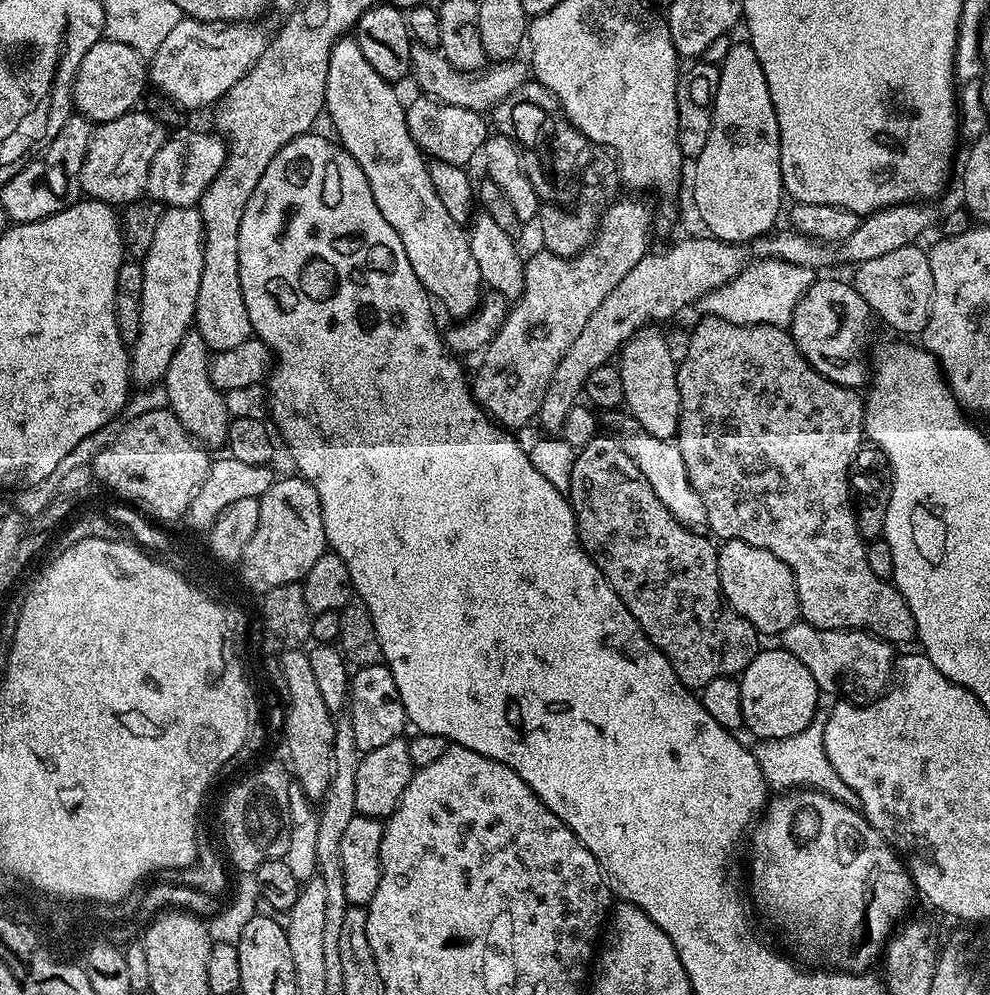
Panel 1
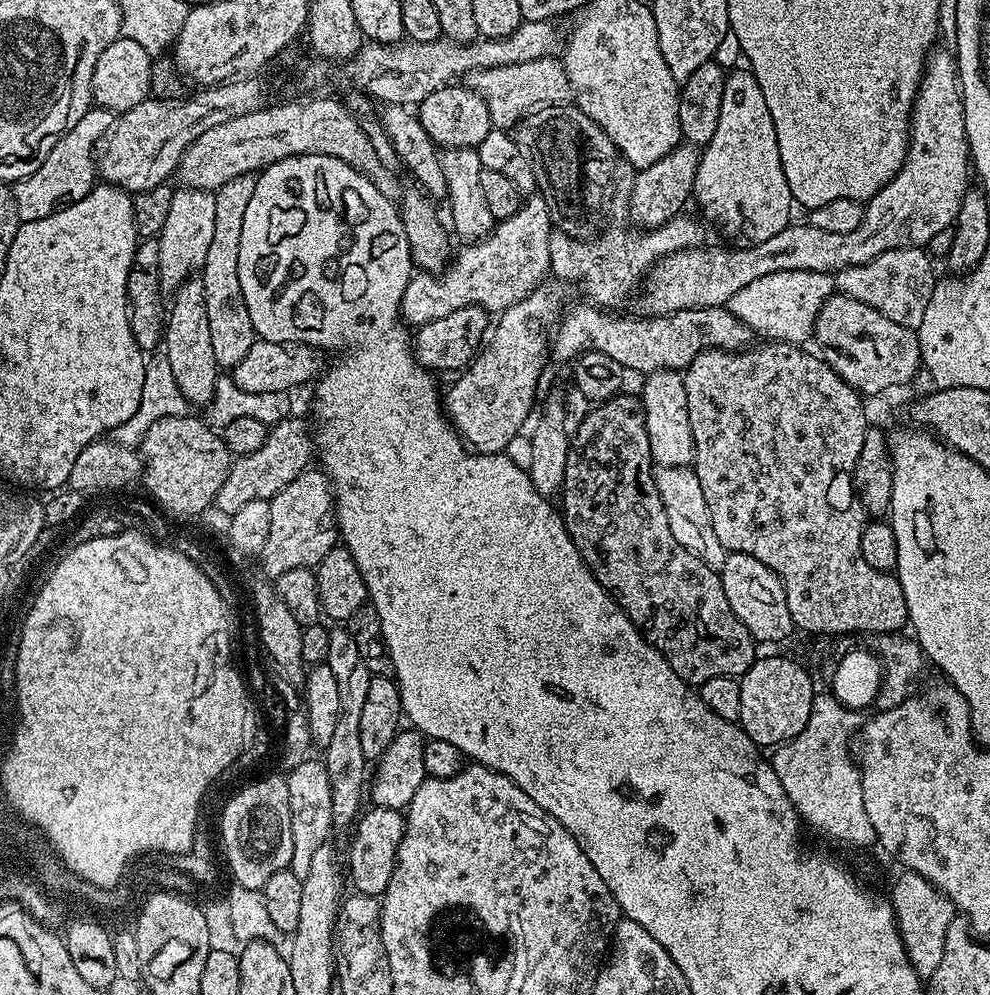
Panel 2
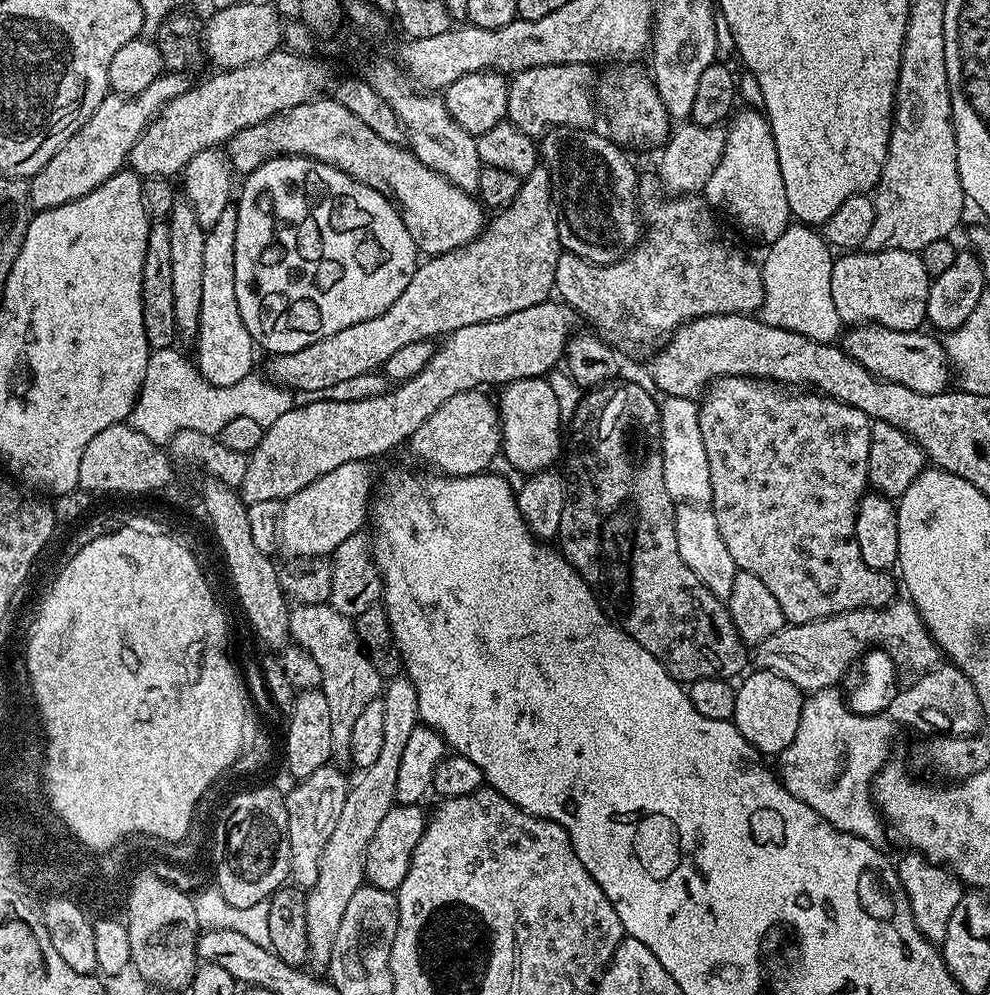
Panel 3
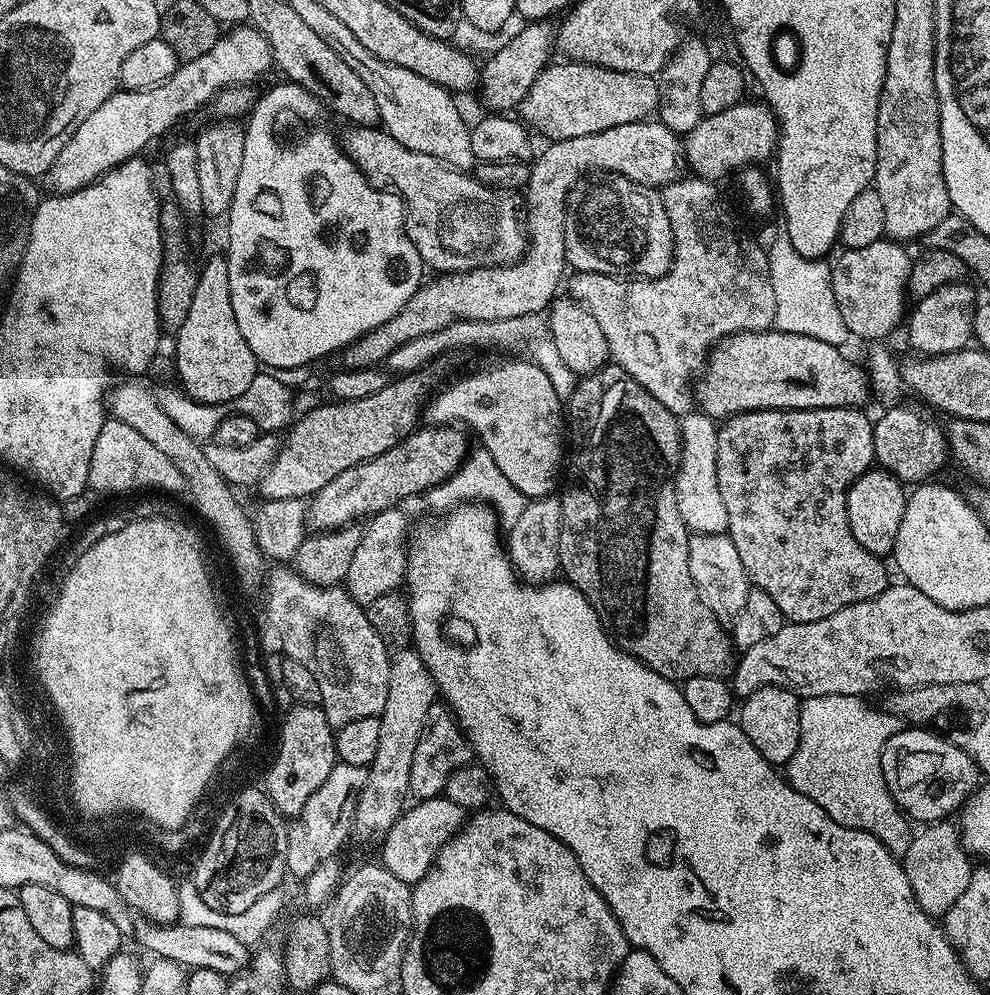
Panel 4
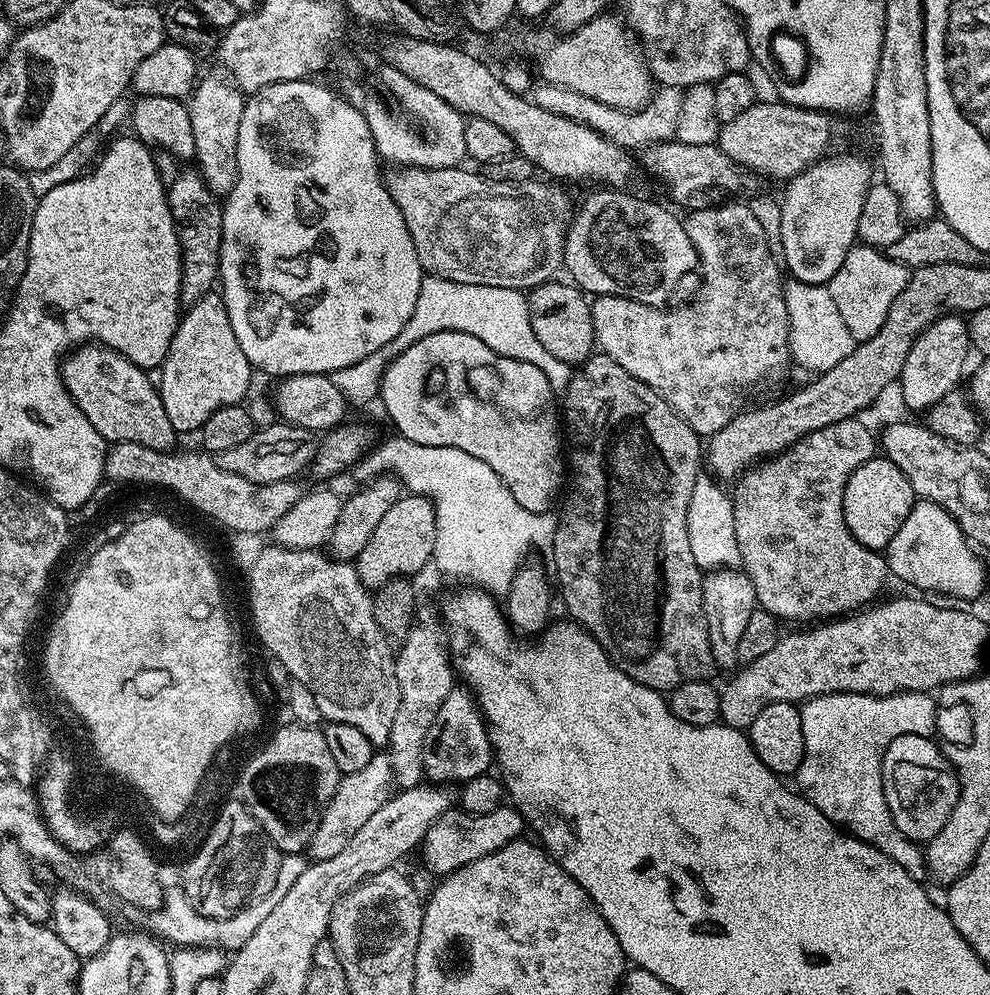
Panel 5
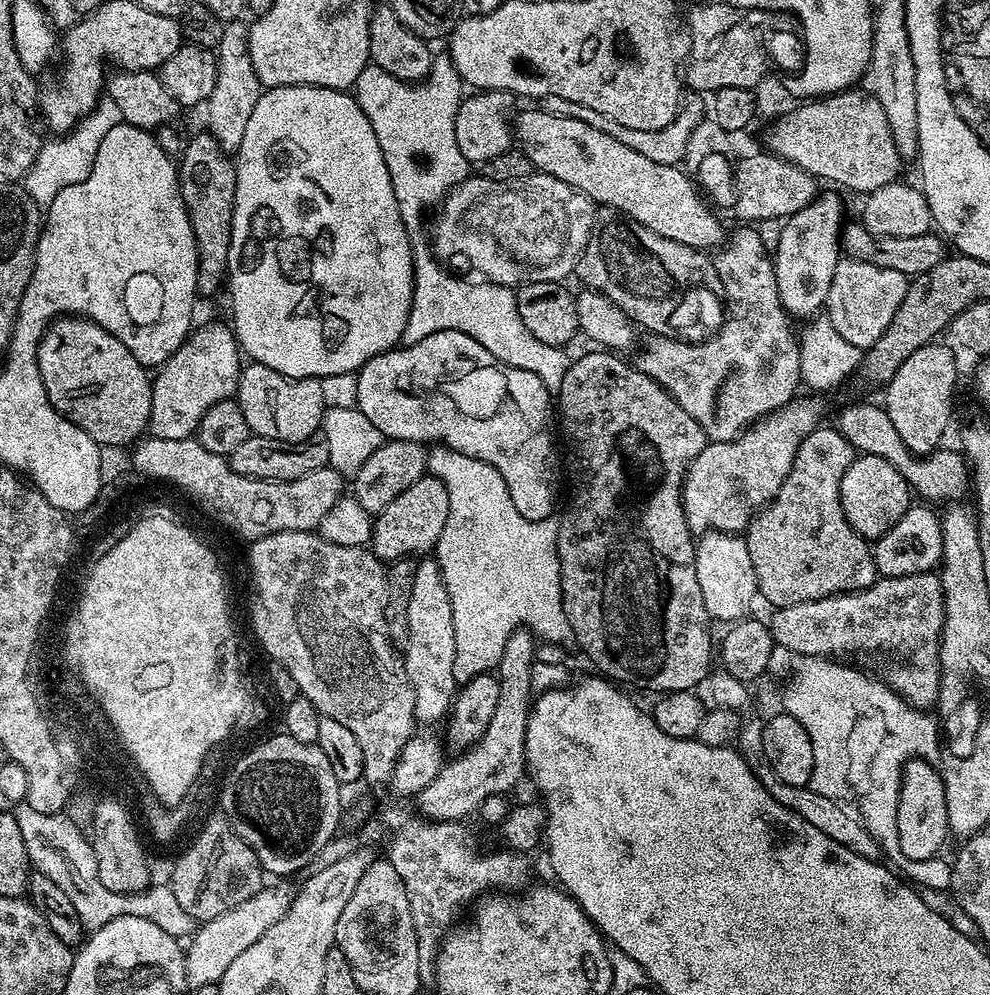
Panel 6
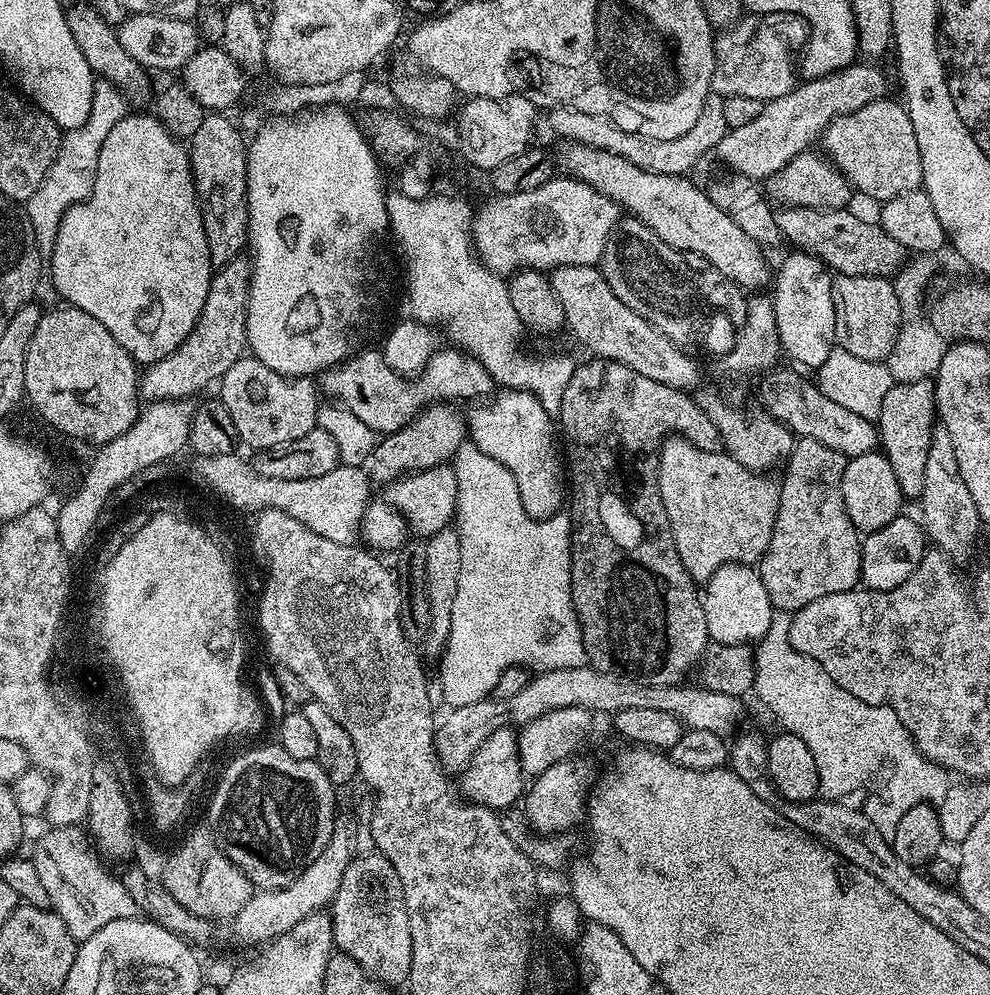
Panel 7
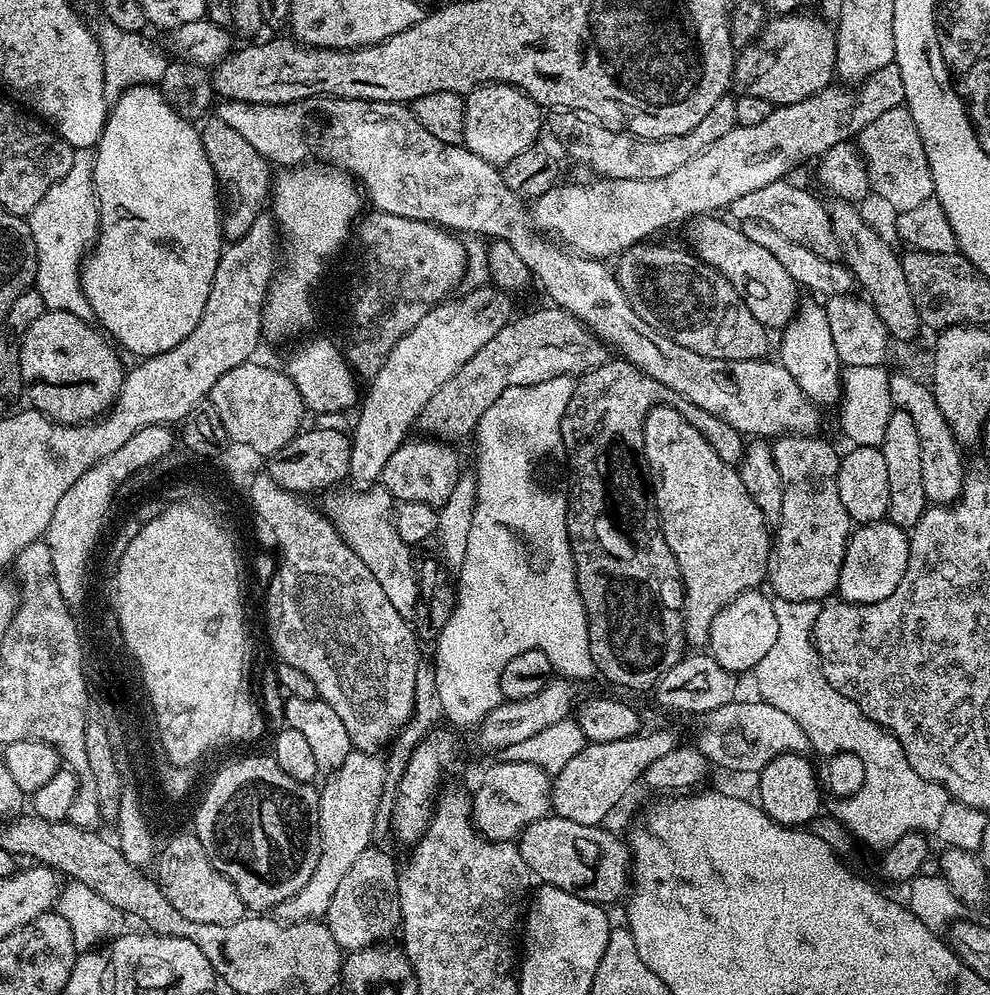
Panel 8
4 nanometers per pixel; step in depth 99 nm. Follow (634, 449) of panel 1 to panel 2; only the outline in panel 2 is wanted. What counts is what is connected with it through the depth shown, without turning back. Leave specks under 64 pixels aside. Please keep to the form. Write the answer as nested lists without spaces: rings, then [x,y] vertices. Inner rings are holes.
[[[658,466],[653,471],[653,476],[663,508],[666,510],[667,521],[670,522],[670,532],[678,544],[696,557],[702,558],[707,565],[723,567],[727,552],[720,543],[718,534],[714,532],[713,518],[710,517],[710,510],[706,498],[703,497],[695,469]]]

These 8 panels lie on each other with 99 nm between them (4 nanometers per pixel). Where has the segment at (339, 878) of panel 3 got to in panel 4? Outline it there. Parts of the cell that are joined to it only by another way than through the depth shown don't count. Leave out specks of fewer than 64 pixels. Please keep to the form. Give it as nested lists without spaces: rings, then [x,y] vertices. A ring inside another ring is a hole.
[[[415,648],[399,649],[391,657],[391,662],[390,691],[386,694],[386,706],[378,717],[378,754],[374,754],[374,762],[367,767],[366,786],[362,788],[352,819],[352,832],[364,840],[371,836],[378,838],[388,832],[404,811],[404,799],[410,796],[410,765],[414,750],[418,746],[418,738],[422,738],[432,705],[438,700],[436,684]]]

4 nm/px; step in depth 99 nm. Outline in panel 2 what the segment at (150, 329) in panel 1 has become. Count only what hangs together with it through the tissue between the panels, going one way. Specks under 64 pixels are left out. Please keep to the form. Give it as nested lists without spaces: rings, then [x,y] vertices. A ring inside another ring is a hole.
[[[181,187],[173,191],[170,202],[170,214],[166,226],[159,234],[158,270],[160,271],[159,291],[171,294],[189,276],[199,273],[206,262],[206,250],[210,250],[210,241],[214,239],[214,202],[215,195],[197,188]]]

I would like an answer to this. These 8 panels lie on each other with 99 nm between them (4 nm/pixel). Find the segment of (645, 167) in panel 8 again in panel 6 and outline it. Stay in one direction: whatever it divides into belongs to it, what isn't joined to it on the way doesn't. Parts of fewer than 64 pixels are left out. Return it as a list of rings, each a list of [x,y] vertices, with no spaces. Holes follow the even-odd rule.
[[[557,96],[543,97],[542,107],[544,111],[550,114],[558,114],[566,118],[578,118],[582,122],[618,138],[618,142],[630,146],[630,150],[638,150],[638,154],[646,154],[646,158],[650,158],[650,162],[676,166],[684,159],[687,143],[690,142],[690,134],[694,134],[696,127],[706,118],[705,101],[703,104],[700,101],[703,99],[692,99],[696,100],[685,99],[683,101],[682,111],[676,115],[674,122],[670,122],[670,126],[666,126],[662,130],[630,130],[630,126],[622,126],[622,122],[614,122],[614,118],[606,118],[606,114],[598,114],[598,110],[590,110],[590,106],[578,106],[578,102],[570,102],[566,98],[558,98]]]

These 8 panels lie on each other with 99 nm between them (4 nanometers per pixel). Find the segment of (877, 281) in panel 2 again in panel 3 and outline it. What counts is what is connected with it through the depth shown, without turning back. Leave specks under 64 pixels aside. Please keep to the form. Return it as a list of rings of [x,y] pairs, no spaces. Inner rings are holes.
[[[884,249],[881,252],[852,250],[841,258],[833,259],[830,274],[830,294],[834,298],[834,310],[838,310],[845,325],[877,324],[899,332],[915,332],[925,327],[928,311],[928,286],[930,277],[919,252],[900,249]]]

